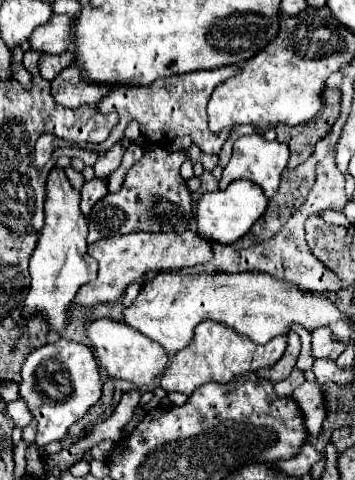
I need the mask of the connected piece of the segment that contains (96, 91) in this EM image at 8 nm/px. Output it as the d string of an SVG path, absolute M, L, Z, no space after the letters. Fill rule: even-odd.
M69 65L51 81L51 93L63 107L79 107L83 103L95 107L99 99L109 93L111 87L99 83L87 83L75 65Z

